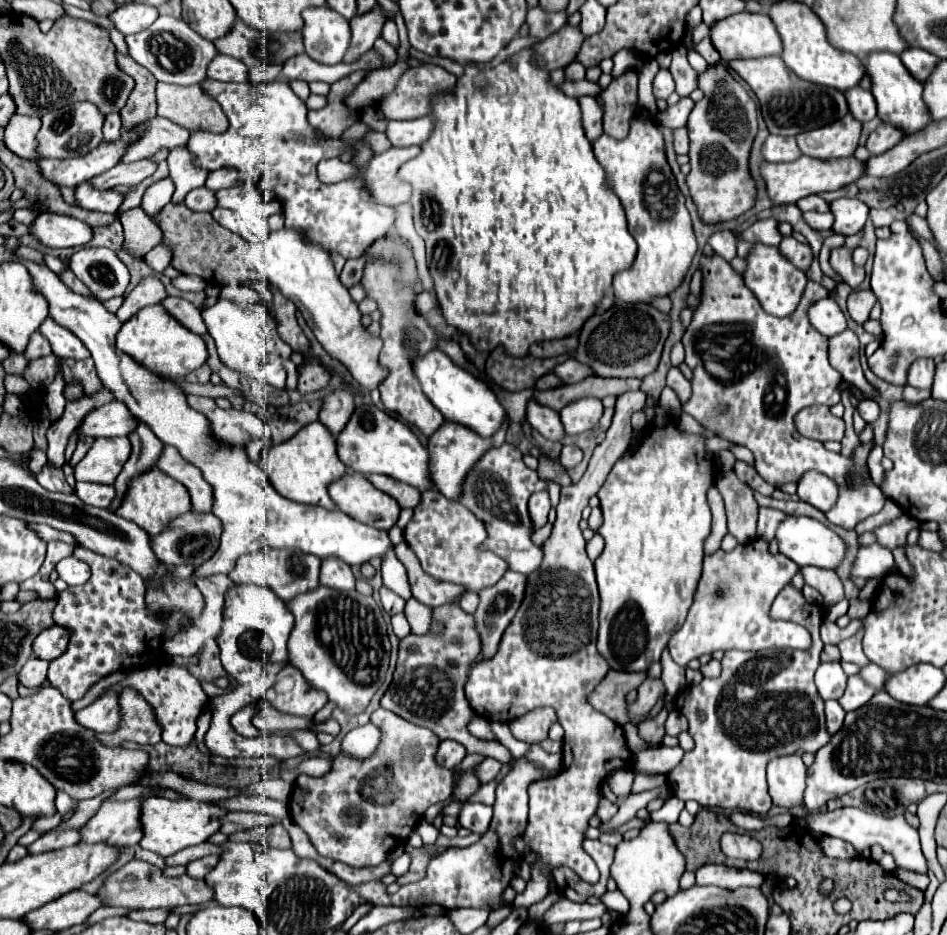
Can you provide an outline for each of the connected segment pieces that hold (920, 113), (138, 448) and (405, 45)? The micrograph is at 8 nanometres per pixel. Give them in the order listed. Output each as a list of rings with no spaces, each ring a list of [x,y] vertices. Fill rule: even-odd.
[[[870,52],[866,58],[866,74],[872,80],[872,96],[876,100],[878,118],[884,122],[892,122],[894,126],[902,128],[906,134],[914,134],[924,128],[928,118],[928,108],[922,100],[922,84],[912,78],[912,74],[904,68],[902,60],[892,52]]]
[[[138,422],[138,428],[128,438],[132,442],[132,456],[130,456],[128,464],[124,464],[124,470],[120,472],[120,476],[116,480],[118,496],[116,496],[116,500],[114,500],[114,504],[112,504],[110,510],[114,510],[116,506],[120,506],[122,498],[126,494],[128,482],[134,476],[150,470],[156,464],[162,448],[164,448],[164,444],[154,436],[154,432],[148,426],[144,426],[144,422]]]
[[[400,12],[394,13],[394,22],[397,25],[400,40],[400,48],[397,50],[398,64],[394,64],[386,72],[370,72],[366,76],[366,80],[360,86],[356,86],[356,90],[348,96],[346,104],[350,108],[360,110],[360,108],[372,106],[372,102],[378,104],[380,100],[384,100],[396,88],[396,82],[400,80],[400,76],[410,68],[406,58],[410,58],[408,50],[410,50],[411,45],[408,40],[407,28]]]

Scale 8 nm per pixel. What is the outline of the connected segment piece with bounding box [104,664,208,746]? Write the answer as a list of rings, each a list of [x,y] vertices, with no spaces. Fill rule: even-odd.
[[[166,664],[166,666],[152,666],[152,668],[146,668],[146,670],[138,670],[138,672],[132,672],[128,674],[122,682],[118,684],[112,684],[110,688],[106,688],[104,692],[108,690],[114,690],[116,694],[122,694],[124,688],[134,688],[140,696],[144,696],[144,700],[152,706],[154,710],[154,716],[156,716],[156,722],[158,726],[162,728],[162,741],[171,746],[188,746],[190,740],[194,738],[196,734],[196,720],[200,716],[200,710],[204,710],[204,704],[206,704],[206,694],[202,692],[200,688],[200,682],[182,666],[174,666],[174,664]]]

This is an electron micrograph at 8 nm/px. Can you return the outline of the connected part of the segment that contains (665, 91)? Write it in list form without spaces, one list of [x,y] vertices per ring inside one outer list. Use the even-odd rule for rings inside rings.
[[[660,70],[654,78],[654,96],[666,100],[674,92],[674,80],[668,70]]]

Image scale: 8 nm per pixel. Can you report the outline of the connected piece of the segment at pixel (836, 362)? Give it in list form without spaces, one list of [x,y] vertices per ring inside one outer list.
[[[852,330],[832,336],[830,338],[830,364],[844,376],[844,380],[848,380],[856,388],[868,392],[870,384],[866,382],[866,378],[862,374],[858,350],[860,350],[860,342]]]

